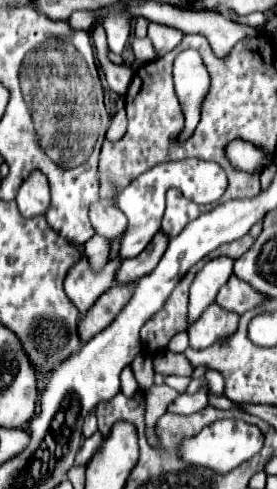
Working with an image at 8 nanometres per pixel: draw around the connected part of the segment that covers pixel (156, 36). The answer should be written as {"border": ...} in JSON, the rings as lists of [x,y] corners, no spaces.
{"border":[[[152,22],[150,28],[148,28],[148,38],[152,40],[152,46],[154,46],[156,56],[162,58],[164,54],[168,54],[170,50],[174,50],[180,44],[182,32],[176,30],[176,28],[170,28],[170,26],[162,26],[162,24]]]}

